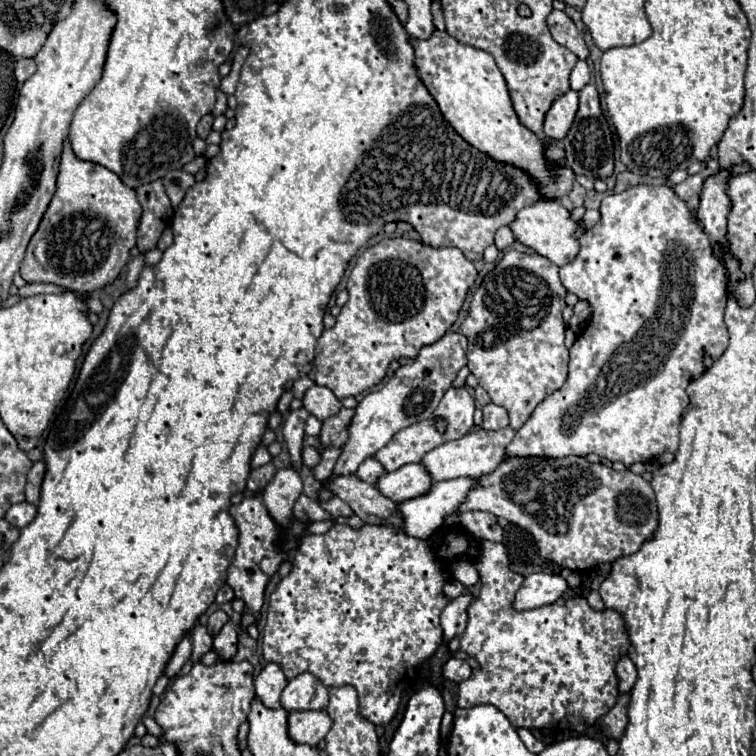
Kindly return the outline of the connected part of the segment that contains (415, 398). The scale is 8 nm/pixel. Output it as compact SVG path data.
M446 332L438 342L424 346L414 364L400 366L380 390L366 394L348 424L348 442L342 446L332 476L354 474L358 466L384 448L398 430L432 418L444 392L452 386L458 370L466 364L466 344L468 340L460 332Z

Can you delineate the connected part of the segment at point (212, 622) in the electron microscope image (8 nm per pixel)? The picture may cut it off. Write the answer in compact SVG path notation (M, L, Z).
M222 610L212 612L210 618L208 618L208 630L210 630L210 634L218 634L220 628L222 628L226 622L228 622L228 614L226 614L226 612L222 612Z

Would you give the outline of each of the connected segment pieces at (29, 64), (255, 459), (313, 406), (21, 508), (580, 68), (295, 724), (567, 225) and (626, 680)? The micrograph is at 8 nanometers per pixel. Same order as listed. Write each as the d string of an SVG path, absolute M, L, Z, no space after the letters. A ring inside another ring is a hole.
M20 58L16 68L14 68L14 74L16 74L16 80L18 82L24 82L28 80L28 76L32 76L32 72L36 70L36 62L32 58Z
M260 445L252 457L251 462L251 470L254 470L266 463L268 463L272 459L270 453L268 452L267 447Z
M312 386L304 396L304 408L314 414L318 420L326 420L328 416L334 416L340 412L342 402L334 396L334 392L326 386Z
M20 502L20 504L14 504L8 512L6 512L6 520L10 524L14 524L16 528L24 528L26 524L30 524L36 516L36 506L30 504L30 502Z
M578 60L578 64L574 66L574 70L572 70L572 74L570 74L570 88L578 92L584 84L590 82L590 78L592 78L592 74L590 74L588 64L586 64L584 60Z
M304 710L288 714L288 736L296 744L308 744L316 748L318 742L324 740L324 736L330 732L330 726L332 720L324 710Z
M540 200L534 206L520 210L516 220L510 224L518 242L534 248L540 256L552 260L556 266L564 266L576 258L580 244L572 234L578 226L580 222L574 222L570 218L570 212L564 206L560 206L556 200Z
M620 658L616 666L616 674L620 680L620 692L630 692L632 686L636 684L636 666L632 664L630 658Z

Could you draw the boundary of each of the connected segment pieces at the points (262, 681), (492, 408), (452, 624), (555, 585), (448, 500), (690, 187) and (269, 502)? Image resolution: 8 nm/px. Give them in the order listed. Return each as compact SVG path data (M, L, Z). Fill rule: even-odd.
M266 664L256 678L256 698L266 708L280 708L280 694L288 680L278 664Z
M486 404L482 408L484 412L484 422L482 428L486 430L496 430L496 428L506 428L508 426L508 412L496 404Z
M470 592L460 594L458 598L452 598L450 604L444 608L440 622L442 622L442 630L444 630L444 640L450 642L454 636L460 636L466 628L466 608L472 604L474 596Z
M546 572L530 574L530 576L526 576L522 588L516 594L514 608L532 610L538 606L552 604L564 594L566 588L568 588L568 584L560 574L546 574Z
M468 478L434 482L426 496L398 504L400 512L404 514L404 532L408 536L426 540L444 524L444 516L456 512L460 500L464 500L472 484L476 484L476 480Z
M710 160L700 174L688 176L682 184L676 184L676 194L686 202L696 202L696 198L700 196L700 184L704 184L704 176L708 176L708 172L716 172L716 160Z
M294 468L278 470L272 482L262 490L264 506L268 508L274 522L282 528L290 526L292 506L302 494L302 480Z

